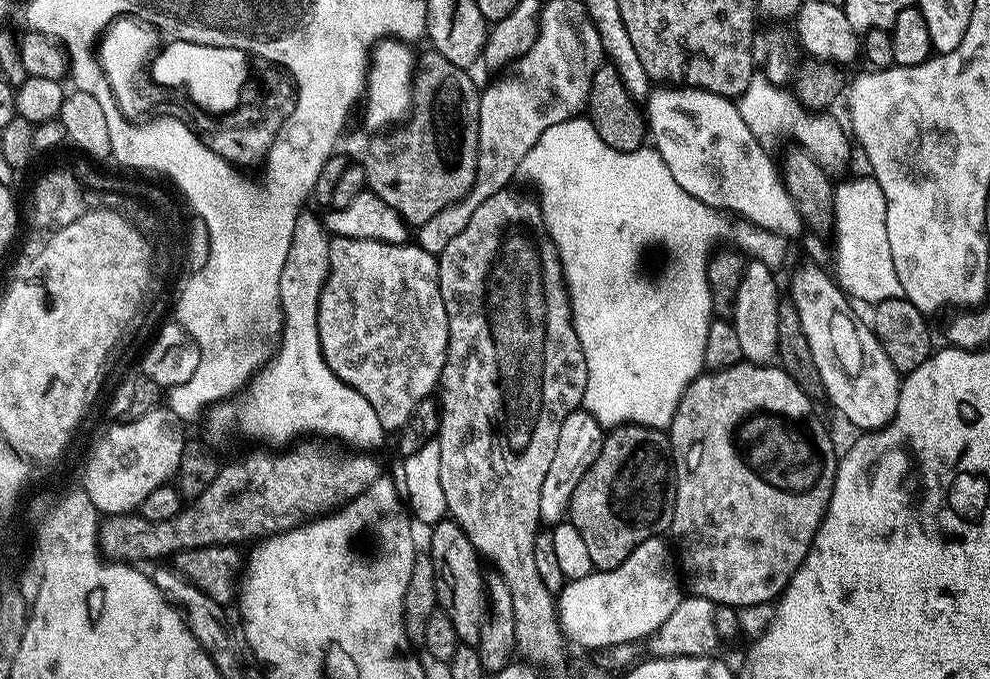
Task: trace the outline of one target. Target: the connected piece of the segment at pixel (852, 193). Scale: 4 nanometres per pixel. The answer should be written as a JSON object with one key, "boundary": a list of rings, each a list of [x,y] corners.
{"boundary":[[[870,182],[848,188],[835,197],[838,234],[842,238],[842,264],[848,267],[848,284],[852,292],[868,308],[879,310],[905,299],[898,266],[894,266],[894,250],[890,246],[890,218],[886,194]]]}

